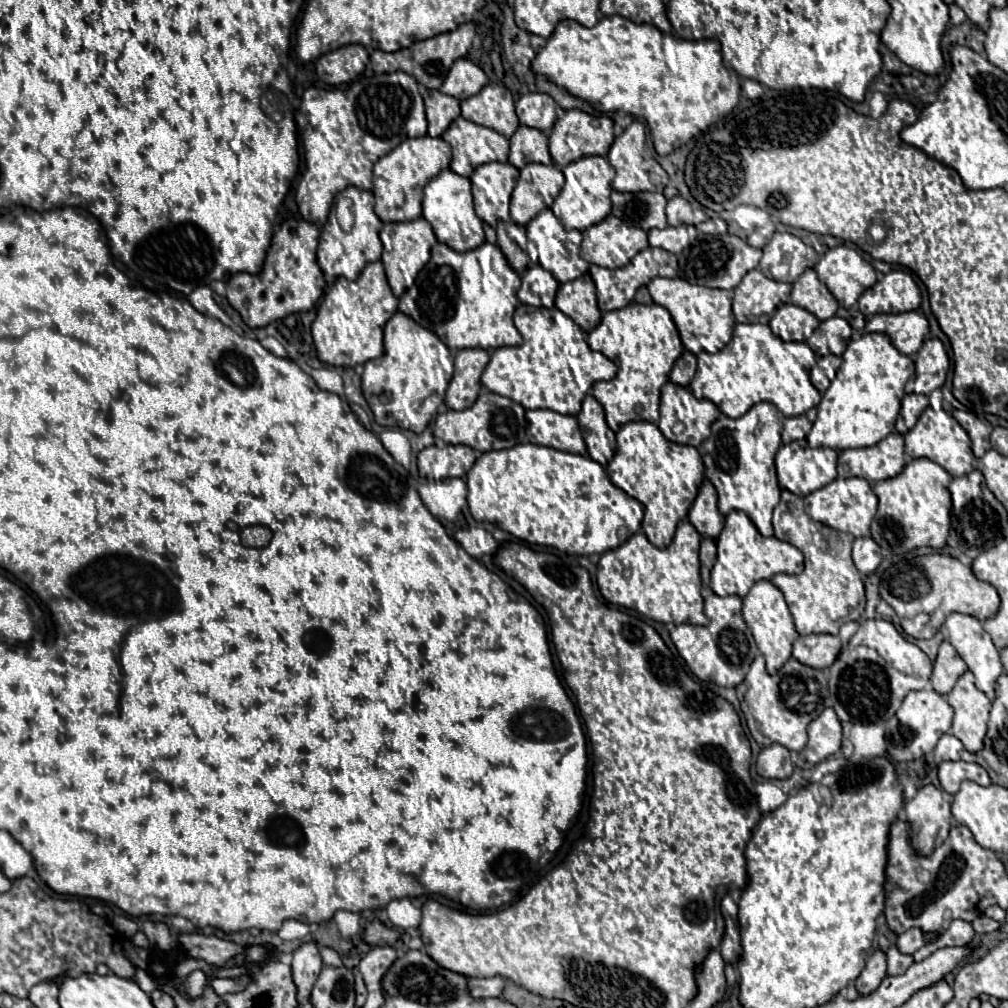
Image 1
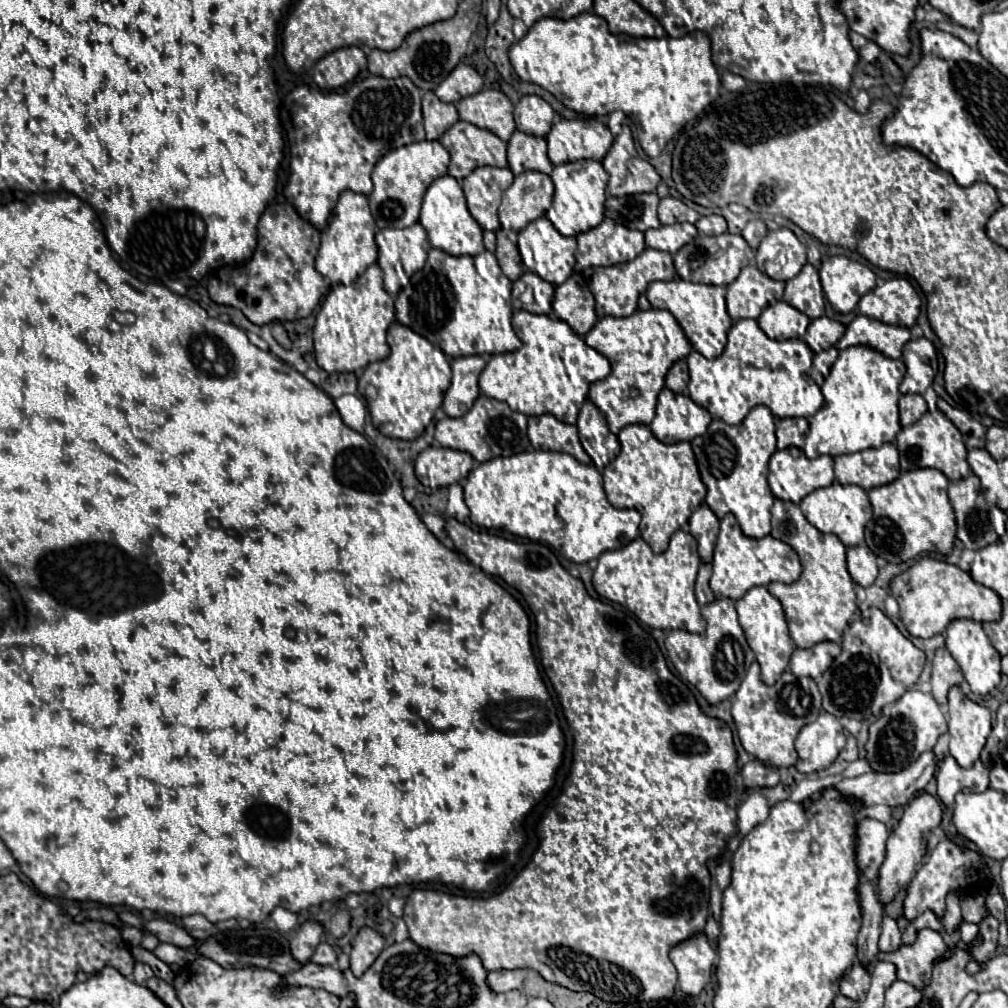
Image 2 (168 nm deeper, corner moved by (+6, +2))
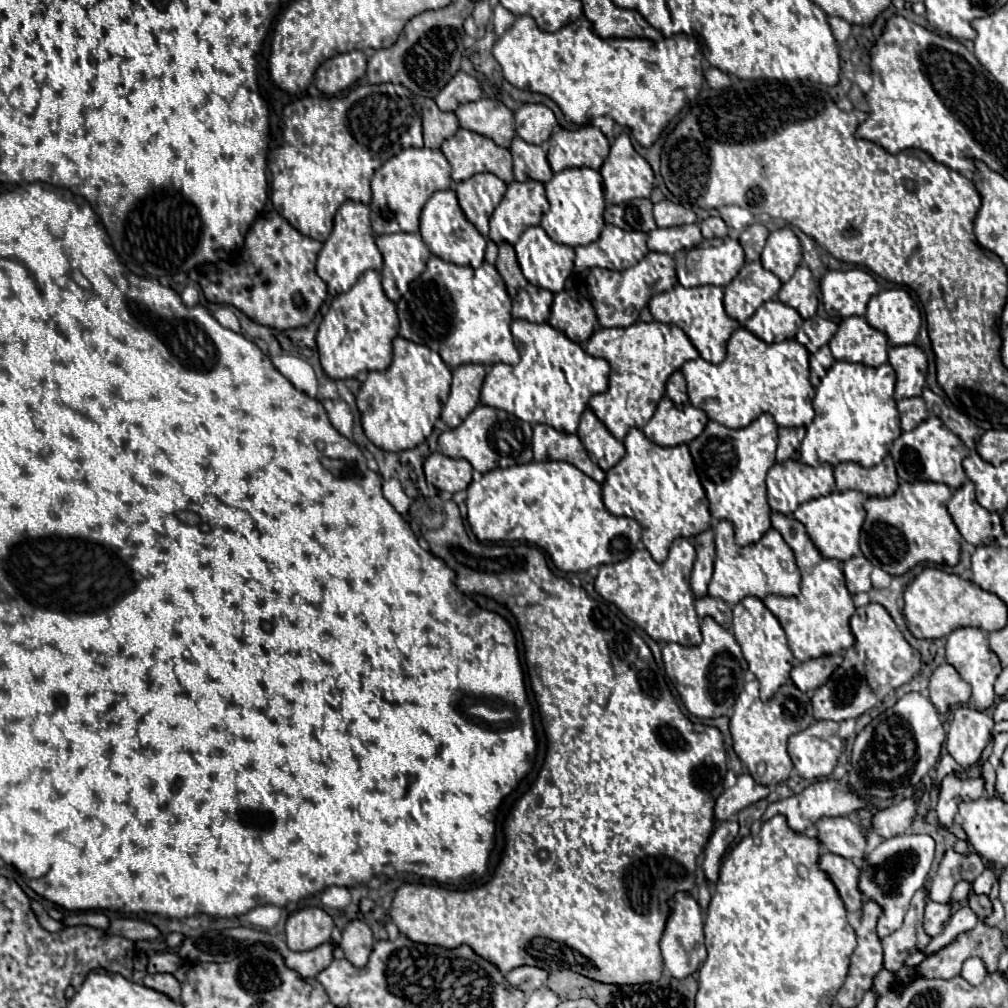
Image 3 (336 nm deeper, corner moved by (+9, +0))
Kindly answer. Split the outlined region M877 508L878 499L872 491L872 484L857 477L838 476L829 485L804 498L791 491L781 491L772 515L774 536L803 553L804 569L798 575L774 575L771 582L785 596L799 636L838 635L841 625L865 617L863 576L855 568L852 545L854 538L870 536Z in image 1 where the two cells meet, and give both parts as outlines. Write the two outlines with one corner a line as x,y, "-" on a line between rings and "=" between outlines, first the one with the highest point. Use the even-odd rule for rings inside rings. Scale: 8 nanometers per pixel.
838,476
829,485
804,496
804,506
809,517
817,523
848,533
854,539
870,536
871,522
877,512
878,499
872,491
872,484
869,484
865,479
=
782,490
779,503
773,510
772,527
774,536
780,541
787,541
797,547
804,555
804,569
798,575
780,573
774,575
771,582
783,595
787,606
791,610
795,628
799,636
812,634
838,635
839,627
848,621
861,621
865,617
865,591
863,576
859,573
852,559
853,538
848,533
831,529
827,525
817,523
805,511
804,498
798,497
791,491

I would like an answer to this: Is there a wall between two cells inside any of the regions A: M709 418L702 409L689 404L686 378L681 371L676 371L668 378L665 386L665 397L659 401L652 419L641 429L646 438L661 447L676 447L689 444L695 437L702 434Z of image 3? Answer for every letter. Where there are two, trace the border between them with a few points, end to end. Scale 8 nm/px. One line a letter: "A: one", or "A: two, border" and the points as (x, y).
A: two, border (665, 396), (676, 405), (688, 404)

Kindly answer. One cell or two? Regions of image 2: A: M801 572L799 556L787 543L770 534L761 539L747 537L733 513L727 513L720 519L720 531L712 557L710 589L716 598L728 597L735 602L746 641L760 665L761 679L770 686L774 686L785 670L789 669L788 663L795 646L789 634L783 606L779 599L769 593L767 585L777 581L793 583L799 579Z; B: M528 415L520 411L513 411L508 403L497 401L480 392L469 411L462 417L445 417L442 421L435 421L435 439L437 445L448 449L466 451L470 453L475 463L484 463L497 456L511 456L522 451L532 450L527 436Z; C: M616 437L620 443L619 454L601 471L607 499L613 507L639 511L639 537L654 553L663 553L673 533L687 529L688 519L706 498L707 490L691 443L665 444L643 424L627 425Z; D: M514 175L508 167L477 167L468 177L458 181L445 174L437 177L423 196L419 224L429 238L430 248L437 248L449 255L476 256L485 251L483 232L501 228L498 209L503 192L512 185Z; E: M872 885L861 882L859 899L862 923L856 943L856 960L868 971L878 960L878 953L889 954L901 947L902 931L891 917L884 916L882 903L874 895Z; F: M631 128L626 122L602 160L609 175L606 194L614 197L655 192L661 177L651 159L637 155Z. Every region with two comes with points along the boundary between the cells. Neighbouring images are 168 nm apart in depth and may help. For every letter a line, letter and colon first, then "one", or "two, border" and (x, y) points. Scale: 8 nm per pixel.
A: two, border (766, 586), (752, 586), (736, 602)
B: one
C: one
D: two, border (460, 182), (468, 213), (483, 230)
E: two, border (883, 915), (877, 943), (880, 952)
F: one

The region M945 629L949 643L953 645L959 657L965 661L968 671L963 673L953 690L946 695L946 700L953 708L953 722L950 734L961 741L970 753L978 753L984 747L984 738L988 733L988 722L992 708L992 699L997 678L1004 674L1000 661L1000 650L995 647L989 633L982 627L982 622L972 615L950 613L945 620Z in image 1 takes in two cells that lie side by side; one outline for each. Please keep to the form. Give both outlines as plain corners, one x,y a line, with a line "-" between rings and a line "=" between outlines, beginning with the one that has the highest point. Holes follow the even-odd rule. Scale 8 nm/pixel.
953,612
945,620
945,629
947,629
949,643
953,645
959,657
965,661
968,671
973,673
977,689
993,699
997,678
1004,674
1004,668
1000,661
1000,650
991,641
989,633
983,629
982,622
972,615
=
966,671
946,695
946,700
954,712
950,734
961,741
967,751
978,753
988,733
992,699
977,689
973,673

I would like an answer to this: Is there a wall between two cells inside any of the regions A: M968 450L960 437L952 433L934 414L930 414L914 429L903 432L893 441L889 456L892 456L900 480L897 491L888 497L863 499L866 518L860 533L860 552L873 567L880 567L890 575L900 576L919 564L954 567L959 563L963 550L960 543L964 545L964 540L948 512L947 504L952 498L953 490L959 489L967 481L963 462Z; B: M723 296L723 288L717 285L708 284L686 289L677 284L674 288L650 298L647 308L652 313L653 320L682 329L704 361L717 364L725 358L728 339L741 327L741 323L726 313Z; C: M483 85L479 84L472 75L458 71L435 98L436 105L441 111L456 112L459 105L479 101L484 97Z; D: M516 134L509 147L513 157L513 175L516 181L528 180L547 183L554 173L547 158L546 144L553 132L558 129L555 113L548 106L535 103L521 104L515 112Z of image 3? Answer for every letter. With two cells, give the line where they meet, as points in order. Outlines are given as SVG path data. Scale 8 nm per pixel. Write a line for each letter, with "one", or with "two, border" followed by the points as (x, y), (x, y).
A: two, border (900, 481), (931, 480), (933, 482), (943, 482), (953, 489)
B: one
C: one
D: two, border (517, 136), (527, 142), (543, 146)

